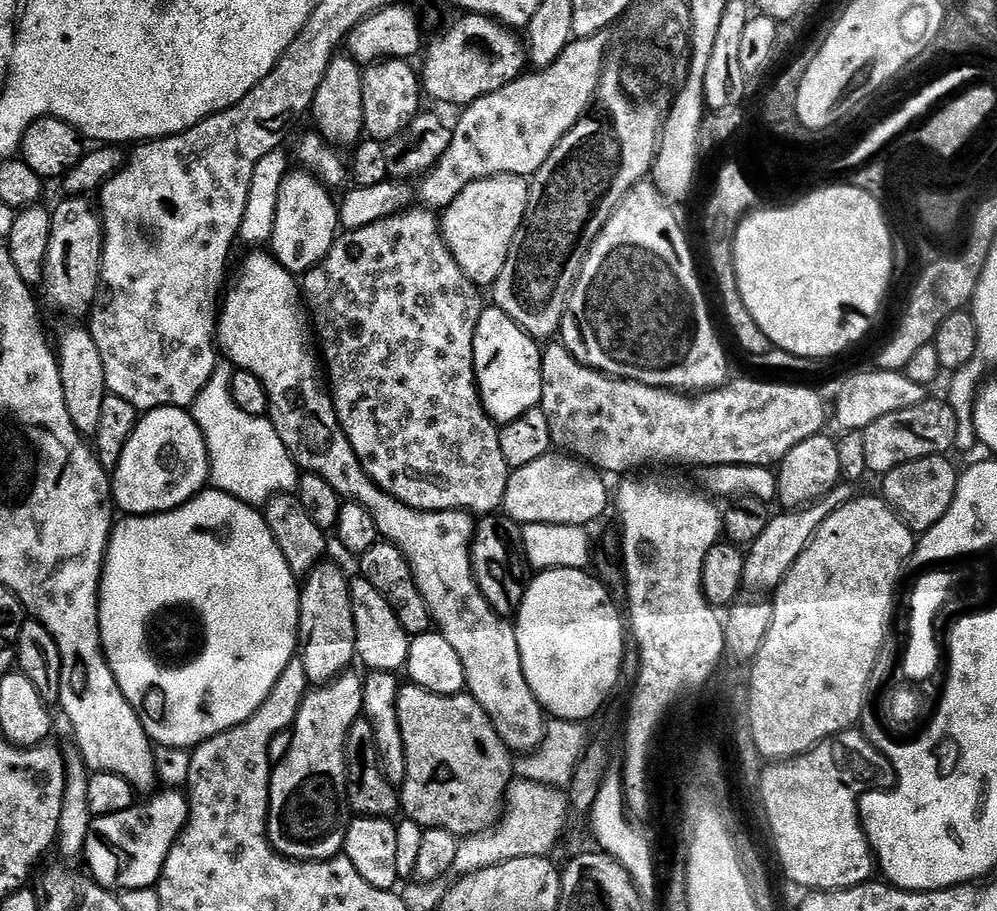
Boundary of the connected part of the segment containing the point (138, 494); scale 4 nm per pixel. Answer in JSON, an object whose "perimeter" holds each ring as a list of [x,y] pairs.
{"perimeter":[[[154,408],[145,411],[136,421],[136,429],[122,450],[122,458],[111,473],[112,499],[121,513],[130,516],[154,516],[157,512],[172,512],[192,499],[209,483],[208,451],[191,411],[183,408]]]}

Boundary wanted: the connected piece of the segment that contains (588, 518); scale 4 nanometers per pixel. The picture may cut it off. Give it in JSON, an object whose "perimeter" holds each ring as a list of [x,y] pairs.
{"perimeter":[[[553,450],[538,458],[538,462],[530,462],[530,466],[517,468],[509,475],[502,508],[517,522],[592,526],[610,508],[610,488],[603,479],[592,465]]]}

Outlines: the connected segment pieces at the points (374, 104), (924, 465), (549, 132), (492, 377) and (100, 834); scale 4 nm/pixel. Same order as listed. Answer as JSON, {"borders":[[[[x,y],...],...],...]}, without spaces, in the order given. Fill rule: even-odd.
{"borders":[[[[379,60],[363,69],[362,114],[365,133],[371,139],[390,141],[404,132],[415,116],[421,115],[422,80],[410,65],[408,60]]],[[[947,455],[927,456],[918,458],[914,462],[906,462],[894,466],[894,470],[883,473],[884,492],[882,498],[896,511],[900,520],[913,533],[923,534],[941,520],[950,510],[956,497],[956,487],[960,481],[958,468],[948,461]]],[[[601,34],[590,38],[576,38],[562,50],[562,54],[549,68],[531,71],[529,74],[521,74],[517,80],[509,80],[502,90],[494,90],[494,94],[483,96],[467,105],[459,113],[458,119],[452,128],[452,141],[437,162],[436,167],[429,168],[423,173],[425,205],[436,210],[448,207],[466,186],[478,182],[482,178],[491,176],[523,176],[531,178],[537,170],[550,158],[550,154],[562,142],[565,134],[574,127],[577,122],[585,119],[587,110],[598,96],[600,75],[604,69],[604,57],[610,43],[607,35]]],[[[488,306],[480,313],[474,334],[474,370],[480,400],[497,425],[514,422],[526,410],[540,407],[542,398],[541,345],[536,345],[531,335],[519,328],[498,307]]],[[[160,790],[145,804],[133,803],[132,807],[118,814],[97,816],[84,843],[83,859],[88,859],[87,871],[105,890],[135,890],[152,888],[159,881],[170,850],[188,823],[188,797],[180,790]]]]}

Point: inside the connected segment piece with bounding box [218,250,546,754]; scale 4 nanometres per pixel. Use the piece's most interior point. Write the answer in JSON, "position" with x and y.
{"position":[264,326]}

